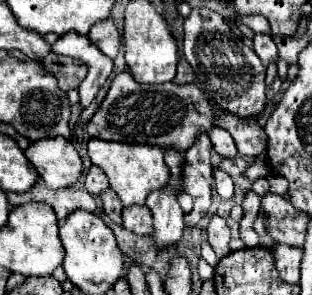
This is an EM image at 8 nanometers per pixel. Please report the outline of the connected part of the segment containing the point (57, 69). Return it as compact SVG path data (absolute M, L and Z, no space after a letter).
M49 52L41 64L59 80L59 88L63 92L77 90L83 78L87 76L87 64L69 56L59 56L55 52Z

